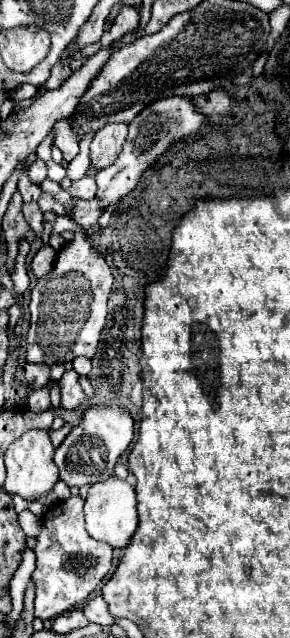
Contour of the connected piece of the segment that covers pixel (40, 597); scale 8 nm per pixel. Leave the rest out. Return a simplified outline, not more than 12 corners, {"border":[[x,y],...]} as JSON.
{"border":[[84,500],[44,514],[36,618],[72,610],[106,578],[112,546],[88,536]]}

